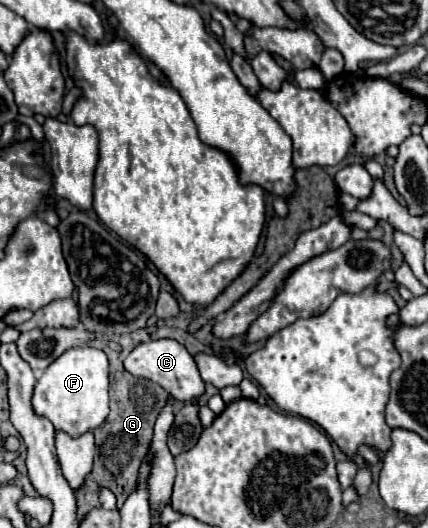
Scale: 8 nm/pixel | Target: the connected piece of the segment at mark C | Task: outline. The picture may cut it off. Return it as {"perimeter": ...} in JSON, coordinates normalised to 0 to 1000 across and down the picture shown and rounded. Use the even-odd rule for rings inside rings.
{"perimeter":[[[357,642],[357,646],[320,653],[292,676],[287,695],[306,710],[353,718],[353,722],[371,725],[390,744],[400,744],[414,759],[428,759],[428,763],[451,763],[451,759],[470,756],[474,744],[479,744],[479,722],[465,710],[456,680],[446,680],[437,661],[428,653],[418,653],[414,646],[404,646],[404,642],[371,642],[371,646]]]}

